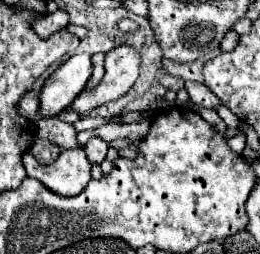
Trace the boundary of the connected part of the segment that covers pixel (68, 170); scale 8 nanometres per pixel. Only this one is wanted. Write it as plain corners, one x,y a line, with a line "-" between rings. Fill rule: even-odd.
83,146
63,150
59,158
49,166
39,164
33,154
27,152
23,154
23,166
27,176
41,180
59,196
77,196
91,180
91,162
85,158

